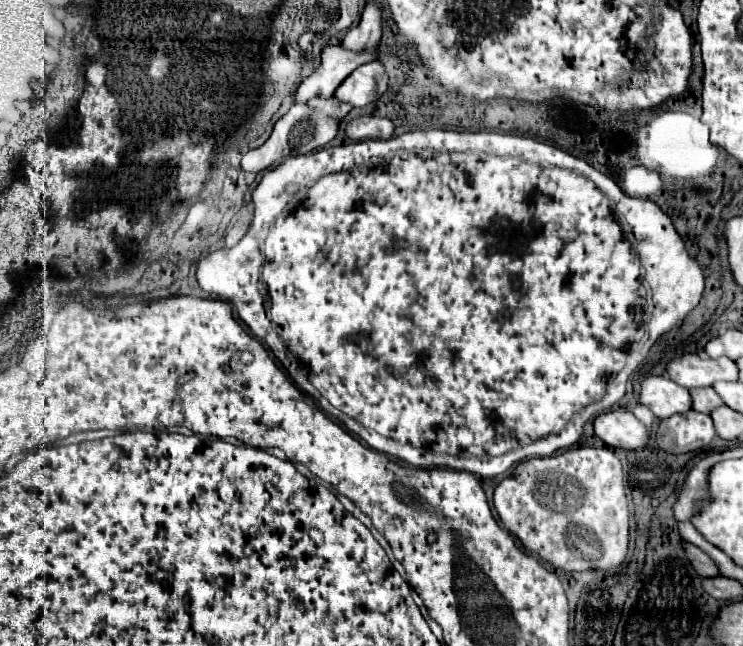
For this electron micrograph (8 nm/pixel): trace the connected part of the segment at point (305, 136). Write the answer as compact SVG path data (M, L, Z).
M294 104L288 114L284 114L276 124L274 130L270 134L270 138L260 146L250 150L244 158L242 158L242 168L246 172L262 172L270 166L274 166L276 162L282 160L282 156L292 156L292 154L308 154L314 152L318 148L324 148L330 140L334 140L338 132L338 120L320 112L320 110L312 110L308 104Z

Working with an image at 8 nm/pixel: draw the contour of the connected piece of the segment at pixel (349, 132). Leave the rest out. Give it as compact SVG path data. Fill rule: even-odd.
M360 116L346 124L346 136L350 140L368 140L368 138L390 138L394 124L388 118L378 116Z

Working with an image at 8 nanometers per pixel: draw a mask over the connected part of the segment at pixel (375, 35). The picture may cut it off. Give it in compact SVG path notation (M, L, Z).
M368 2L362 10L362 18L358 26L350 28L346 38L342 40L348 50L368 50L374 48L382 34L382 14L376 2Z

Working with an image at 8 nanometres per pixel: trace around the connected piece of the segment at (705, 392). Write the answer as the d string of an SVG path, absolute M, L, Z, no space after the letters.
M692 388L690 390L690 396L692 396L692 410L696 412L710 412L714 410L716 406L720 406L720 396L712 390L712 388Z

